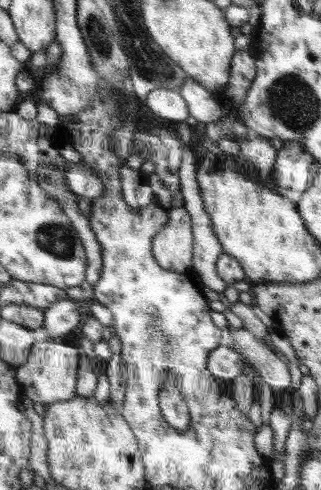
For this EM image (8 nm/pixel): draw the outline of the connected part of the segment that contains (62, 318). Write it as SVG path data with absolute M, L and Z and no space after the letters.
M65 299L54 302L50 304L46 310L44 311L44 321L42 327L47 330L47 338L48 339L61 339L71 330L75 330L75 328L79 327L79 324L83 321L84 317L79 313L79 306L76 299Z

